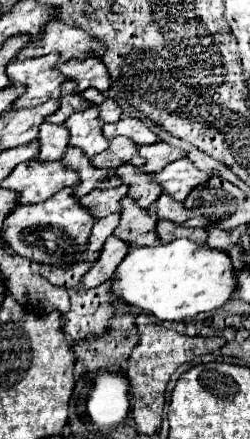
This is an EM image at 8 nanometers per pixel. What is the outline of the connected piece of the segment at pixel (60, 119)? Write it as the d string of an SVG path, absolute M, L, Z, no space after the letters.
M66 81L62 85L62 95L60 95L60 109L54 111L54 115L50 115L50 119L46 119L48 123L58 123L62 125L72 113L76 111L82 111L90 107L90 103L86 103L84 99L78 97L78 93L74 93L74 85L70 81Z

